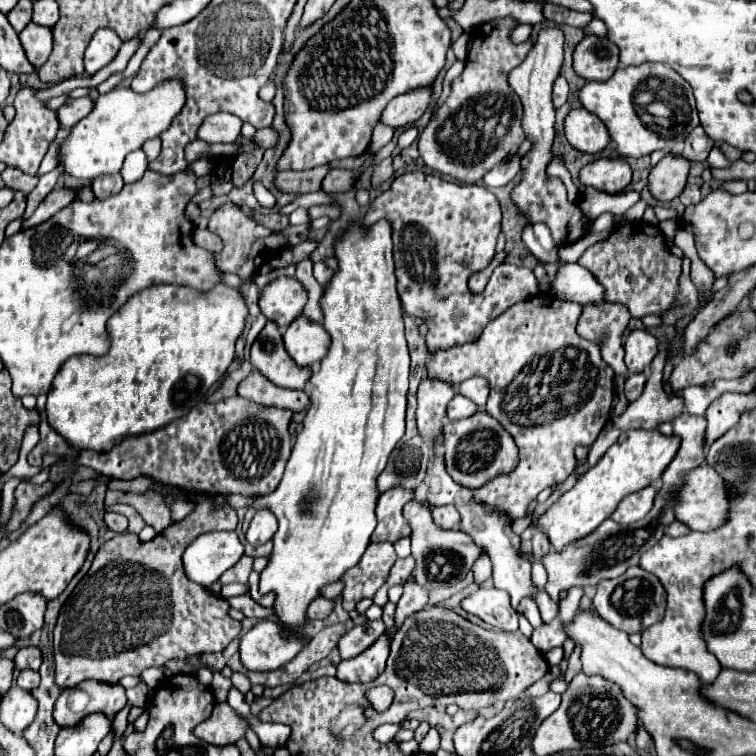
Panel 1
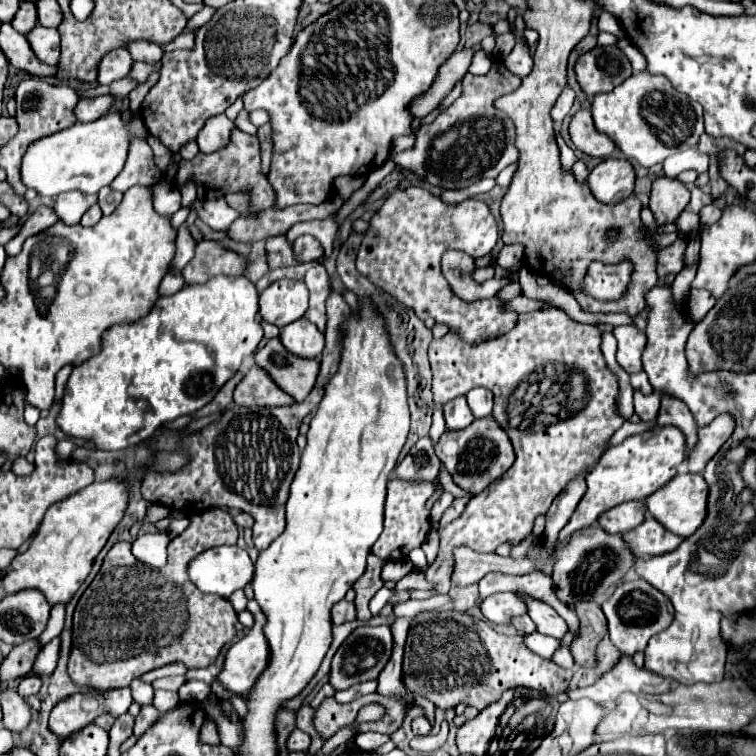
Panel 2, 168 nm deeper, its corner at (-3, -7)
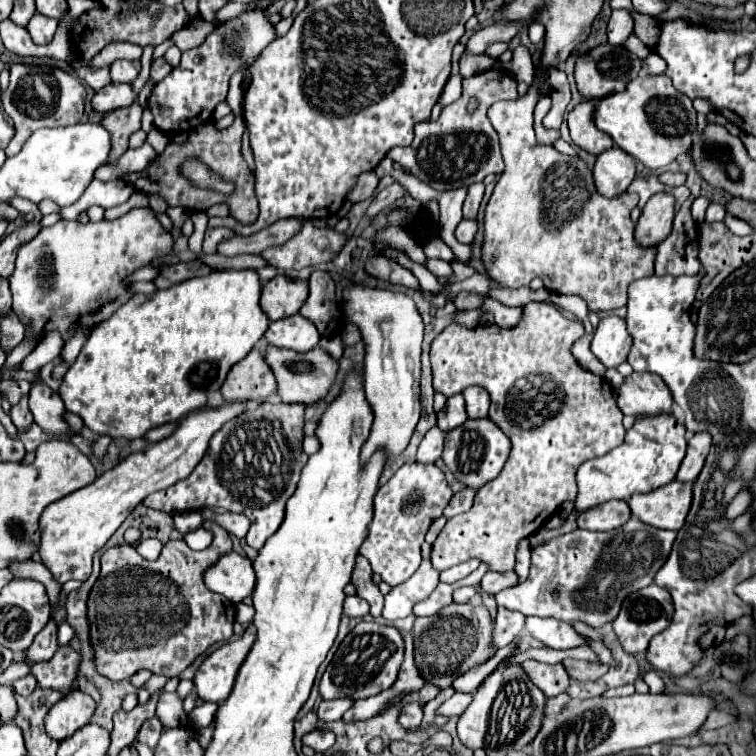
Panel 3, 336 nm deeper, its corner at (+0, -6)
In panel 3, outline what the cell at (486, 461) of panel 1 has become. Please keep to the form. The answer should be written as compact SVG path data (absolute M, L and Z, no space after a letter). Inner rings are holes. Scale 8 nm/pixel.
M484 417L484 419L468 419L460 427L448 431L442 459L458 481L462 481L466 487L480 489L500 473L508 455L510 455L510 439L492 419Z

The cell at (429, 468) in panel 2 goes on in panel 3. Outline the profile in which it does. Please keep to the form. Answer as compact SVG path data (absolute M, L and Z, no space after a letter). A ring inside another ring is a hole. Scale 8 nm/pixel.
M432 427L432 429L424 435L424 439L422 439L420 447L418 447L416 461L418 461L418 463L434 463L434 461L442 455L444 435L446 435L446 433L444 433L442 429Z

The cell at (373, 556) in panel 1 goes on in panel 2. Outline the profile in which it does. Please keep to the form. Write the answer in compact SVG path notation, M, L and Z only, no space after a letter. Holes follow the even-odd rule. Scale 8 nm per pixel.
M370 553L365 574L353 584L353 590L357 592L357 598L355 598L357 620L367 622L367 620L371 618L371 612L369 612L367 606L369 606L369 600L373 598L373 594L385 584L383 578L381 578L381 570L383 570L383 566L385 566L385 560Z

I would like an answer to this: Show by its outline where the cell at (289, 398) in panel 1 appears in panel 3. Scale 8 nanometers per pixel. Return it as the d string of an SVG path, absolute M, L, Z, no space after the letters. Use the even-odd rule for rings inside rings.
M252 349L242 361L238 361L222 385L224 401L264 401L274 391L274 373L258 349Z

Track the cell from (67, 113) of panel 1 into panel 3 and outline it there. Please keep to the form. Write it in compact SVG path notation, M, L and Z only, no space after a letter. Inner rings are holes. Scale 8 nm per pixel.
M110 83L102 91L98 91L92 99L92 107L98 113L110 113L120 107L130 107L138 95L134 93L132 85L122 85L122 83Z

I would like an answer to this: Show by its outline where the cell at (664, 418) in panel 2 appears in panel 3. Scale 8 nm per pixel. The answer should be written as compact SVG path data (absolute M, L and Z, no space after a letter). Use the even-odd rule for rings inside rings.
M632 371L616 389L616 403L624 415L672 413L672 397L666 383L654 373Z

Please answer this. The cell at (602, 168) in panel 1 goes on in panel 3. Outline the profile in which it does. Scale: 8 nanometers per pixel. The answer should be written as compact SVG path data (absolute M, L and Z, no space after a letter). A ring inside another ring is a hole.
M618 147L600 153L594 165L594 183L604 197L616 197L628 189L636 177L634 159Z

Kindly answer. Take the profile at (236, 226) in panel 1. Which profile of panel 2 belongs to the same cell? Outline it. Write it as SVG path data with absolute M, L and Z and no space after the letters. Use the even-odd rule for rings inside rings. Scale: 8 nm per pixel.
M201 240L195 248L195 258L185 266L183 276L189 284L207 282L219 274L243 276L247 260L243 254L227 250L221 242Z

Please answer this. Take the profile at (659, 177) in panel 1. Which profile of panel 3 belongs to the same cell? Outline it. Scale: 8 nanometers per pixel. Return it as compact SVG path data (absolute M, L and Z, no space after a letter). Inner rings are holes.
M658 193L650 197L634 229L634 239L638 245L654 247L660 245L672 231L674 219L674 197L668 193Z

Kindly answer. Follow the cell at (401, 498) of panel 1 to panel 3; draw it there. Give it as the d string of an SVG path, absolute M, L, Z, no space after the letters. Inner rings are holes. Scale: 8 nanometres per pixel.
M406 463L386 485L380 487L374 501L374 517L368 525L368 535L360 547L360 555L370 561L372 571L378 573L384 583L396 587L420 567L420 549L428 527L442 517L450 499L452 489L436 465Z

